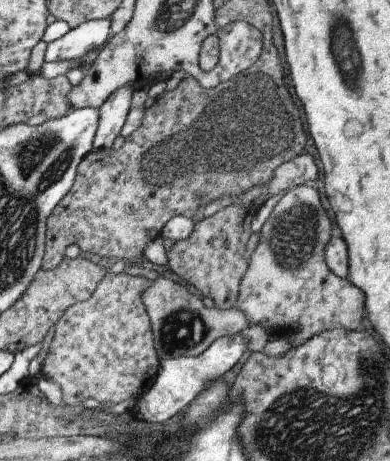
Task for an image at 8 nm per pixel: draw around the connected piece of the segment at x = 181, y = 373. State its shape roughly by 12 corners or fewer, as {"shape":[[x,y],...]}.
{"shape":[[241,336],[196,357],[159,360],[137,398],[142,420],[161,424],[222,377],[245,350]]}

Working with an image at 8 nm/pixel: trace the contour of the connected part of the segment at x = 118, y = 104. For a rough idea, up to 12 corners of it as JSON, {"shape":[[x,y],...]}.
{"shape":[[121,87],[99,106],[92,148],[120,135],[132,90]]}

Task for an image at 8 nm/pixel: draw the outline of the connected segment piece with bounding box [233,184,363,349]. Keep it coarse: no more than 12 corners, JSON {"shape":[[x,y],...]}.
{"shape":[[311,184],[279,198],[234,302],[294,349],[359,331],[363,292],[324,261]]}

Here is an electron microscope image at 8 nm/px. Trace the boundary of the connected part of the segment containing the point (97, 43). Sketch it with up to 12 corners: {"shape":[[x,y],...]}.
{"shape":[[110,17],[46,44],[44,62],[89,59],[111,36]]}

